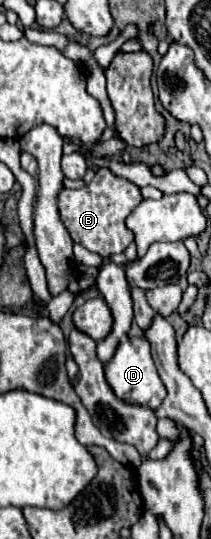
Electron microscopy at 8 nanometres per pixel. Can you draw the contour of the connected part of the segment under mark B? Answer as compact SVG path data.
M98 168L90 184L80 190L64 188L58 196L58 210L74 242L100 256L120 254L134 242L134 232L126 226L128 214L142 202L140 188L130 180L112 174L110 168Z

